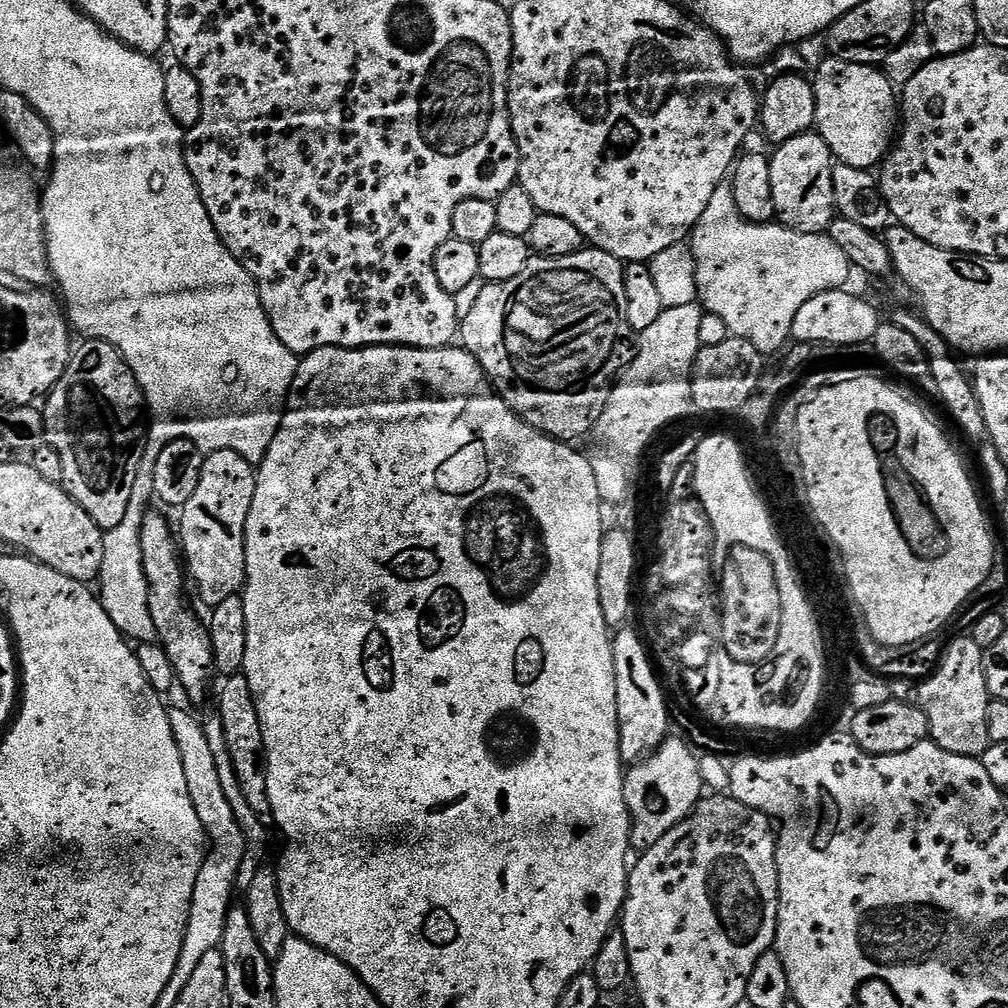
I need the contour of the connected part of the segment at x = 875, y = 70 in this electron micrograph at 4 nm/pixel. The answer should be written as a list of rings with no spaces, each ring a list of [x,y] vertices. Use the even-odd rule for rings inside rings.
[[[829,58],[815,69],[815,131],[839,163],[875,169],[888,155],[898,132],[898,92],[879,67]]]

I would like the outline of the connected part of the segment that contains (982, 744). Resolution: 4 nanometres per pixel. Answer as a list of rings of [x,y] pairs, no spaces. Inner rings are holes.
[[[964,634],[944,649],[944,657],[931,676],[919,685],[915,703],[928,719],[928,734],[932,743],[942,746],[950,754],[983,757],[990,743],[990,730],[986,730],[986,710],[990,710],[992,695],[986,682],[985,649]]]

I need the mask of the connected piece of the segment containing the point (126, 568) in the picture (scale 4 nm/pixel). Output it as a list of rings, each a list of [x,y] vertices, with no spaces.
[[[145,458],[138,470],[138,482],[134,482],[134,490],[130,493],[126,518],[122,518],[119,526],[104,533],[102,570],[98,581],[100,605],[106,614],[110,614],[110,622],[114,622],[121,634],[137,645],[150,644],[157,639],[154,614],[150,612],[150,586],[142,558],[142,522],[150,511],[148,503],[153,503],[156,495],[152,463],[151,459]]]

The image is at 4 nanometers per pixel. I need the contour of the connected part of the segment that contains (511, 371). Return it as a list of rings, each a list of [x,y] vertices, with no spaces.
[[[586,246],[578,254],[570,254],[570,258],[546,258],[536,256],[528,261],[526,270],[518,274],[518,278],[510,278],[506,282],[485,283],[482,294],[478,294],[478,302],[470,309],[470,314],[463,316],[458,329],[458,340],[467,352],[482,366],[496,393],[510,405],[516,415],[521,416],[532,428],[546,433],[554,440],[577,442],[587,432],[591,433],[606,410],[608,399],[614,385],[623,373],[632,365],[638,347],[637,337],[626,318],[626,282],[624,281],[625,261],[614,258],[614,254],[606,254],[601,248]]]

